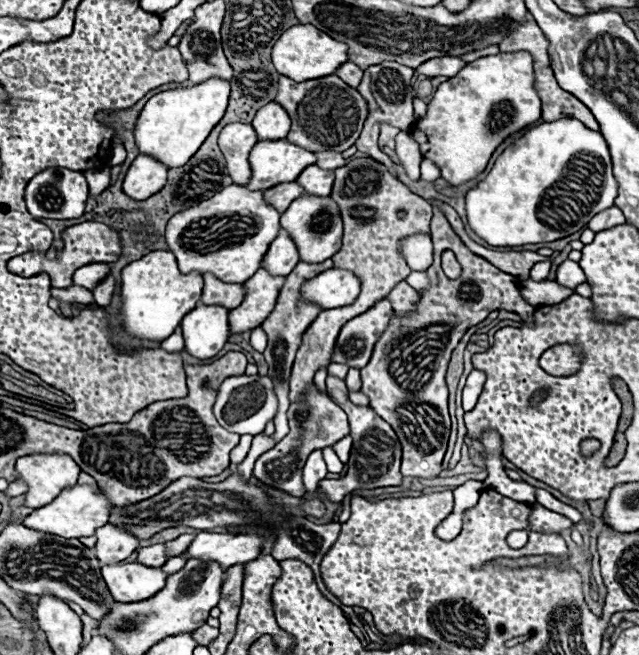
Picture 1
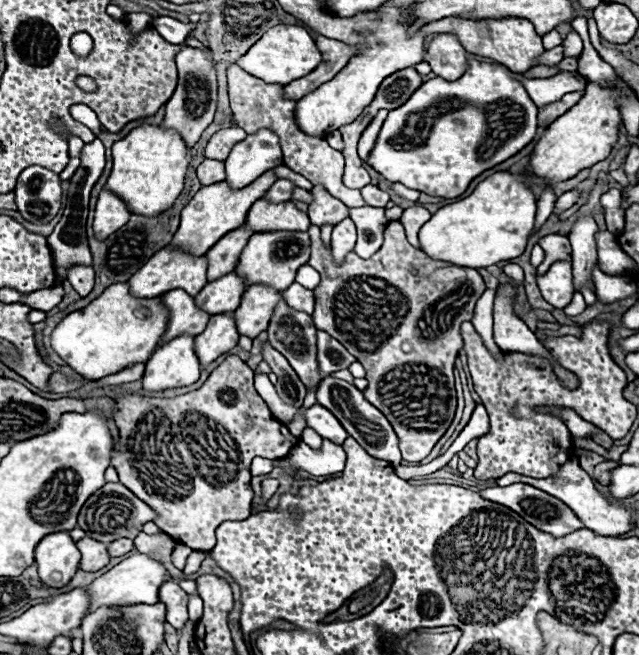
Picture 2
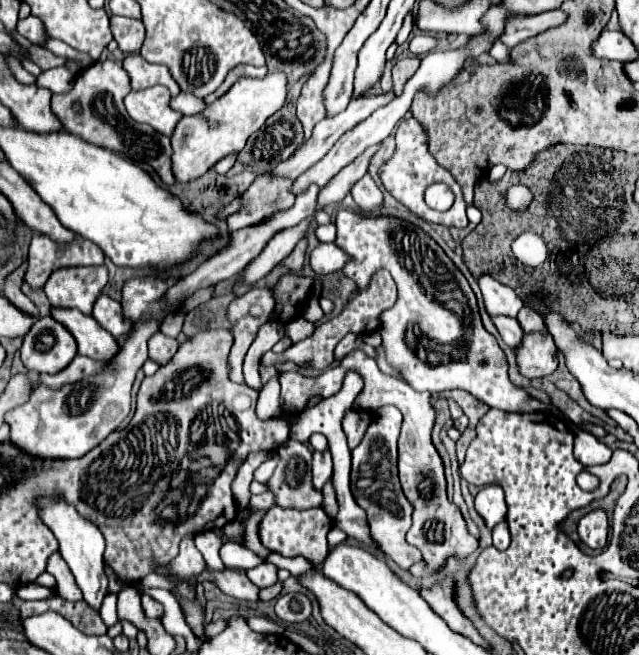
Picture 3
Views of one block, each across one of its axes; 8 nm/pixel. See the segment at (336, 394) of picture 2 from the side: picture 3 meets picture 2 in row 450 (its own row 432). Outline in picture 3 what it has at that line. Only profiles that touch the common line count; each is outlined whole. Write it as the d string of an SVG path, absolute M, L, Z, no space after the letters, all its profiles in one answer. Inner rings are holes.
M396 408L376 410L376 418L366 430L364 440L352 450L352 496L356 504L366 512L370 536L384 558L392 560L398 568L408 570L412 564L422 561L418 548L406 542L406 532L412 526L412 504L406 500L396 468L396 444L400 436L400 424L396 424Z

